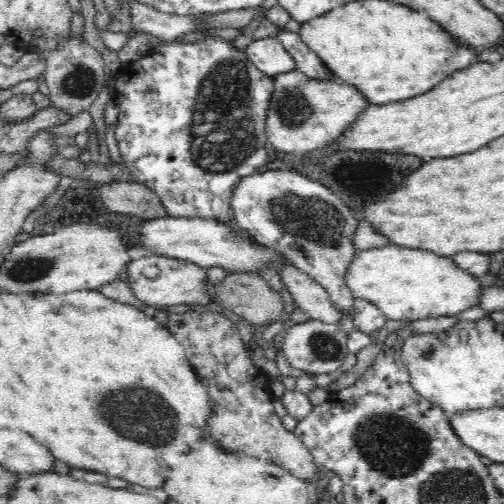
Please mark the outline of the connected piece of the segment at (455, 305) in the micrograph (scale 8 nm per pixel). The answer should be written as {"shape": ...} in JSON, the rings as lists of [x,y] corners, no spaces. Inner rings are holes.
{"shape":[[[396,244],[362,251],[352,263],[347,277],[354,296],[371,300],[380,306],[387,319],[396,321],[458,317],[466,310],[480,308],[483,292],[488,288],[482,286],[479,276],[470,274],[456,263],[452,255]]]}

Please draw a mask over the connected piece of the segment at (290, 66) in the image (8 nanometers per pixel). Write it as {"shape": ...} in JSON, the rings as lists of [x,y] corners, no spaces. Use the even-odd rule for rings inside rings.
{"shape":[[[279,35],[254,40],[247,46],[246,54],[262,72],[272,77],[297,69],[295,58],[288,52]]]}

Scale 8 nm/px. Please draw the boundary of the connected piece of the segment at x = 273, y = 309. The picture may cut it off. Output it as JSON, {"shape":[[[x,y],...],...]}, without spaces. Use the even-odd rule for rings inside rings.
{"shape":[[[228,273],[224,281],[209,292],[212,297],[218,296],[220,304],[227,310],[231,310],[252,325],[269,327],[276,322],[284,325],[286,320],[290,320],[290,312],[286,310],[282,293],[274,290],[258,273]]]}

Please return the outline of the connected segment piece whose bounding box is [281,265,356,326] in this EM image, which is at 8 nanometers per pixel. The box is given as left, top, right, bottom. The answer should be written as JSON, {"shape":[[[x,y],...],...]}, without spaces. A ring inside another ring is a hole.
{"shape":[[[290,265],[281,276],[289,289],[290,296],[300,309],[310,315],[313,321],[340,325],[342,322],[354,322],[354,308],[340,309],[329,292],[308,274]]]}

